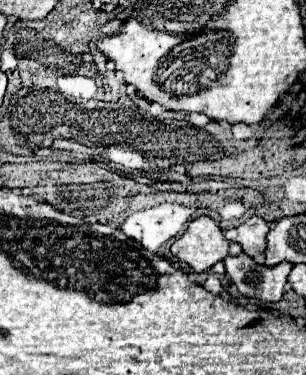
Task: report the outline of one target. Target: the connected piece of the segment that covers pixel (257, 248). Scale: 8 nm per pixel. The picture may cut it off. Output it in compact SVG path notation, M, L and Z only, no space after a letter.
M251 216L235 228L225 230L225 238L231 242L241 244L243 252L247 252L257 264L265 262L265 240L267 240L269 226L263 218Z

